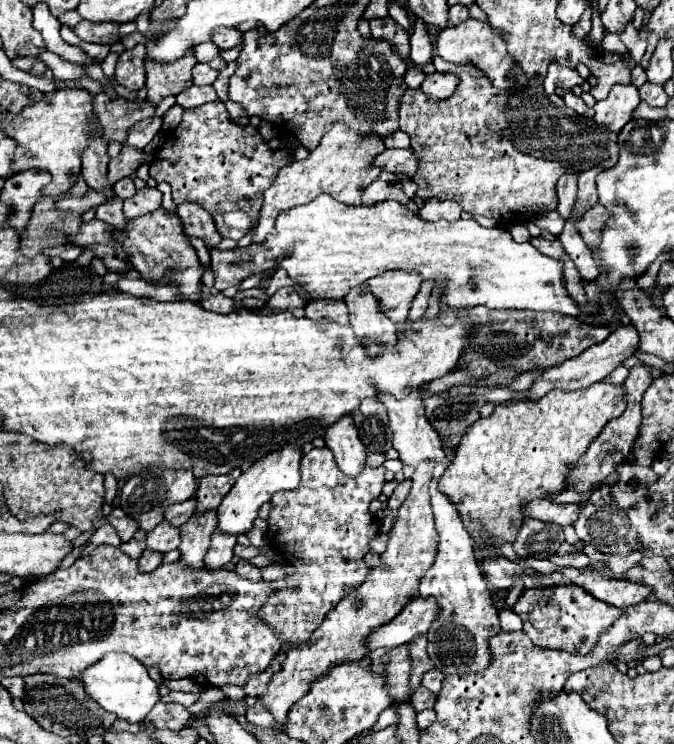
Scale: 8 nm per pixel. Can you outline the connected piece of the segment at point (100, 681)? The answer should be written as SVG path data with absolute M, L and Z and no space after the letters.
M126 653L104 655L98 663L84 669L78 681L84 685L84 691L90 699L94 699L102 709L118 715L118 719L124 719L128 723L140 723L160 699L158 685L150 679L148 669L138 659Z

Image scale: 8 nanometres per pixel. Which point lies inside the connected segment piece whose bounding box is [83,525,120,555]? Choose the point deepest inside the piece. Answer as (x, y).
(101, 537)

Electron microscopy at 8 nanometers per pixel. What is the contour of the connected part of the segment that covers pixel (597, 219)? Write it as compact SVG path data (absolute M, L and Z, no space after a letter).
M594 205L594 207L586 209L586 213L580 219L570 217L568 221L572 221L576 225L584 243L594 247L594 243L598 243L598 227L602 227L602 219L606 219L606 211L602 211L600 205Z

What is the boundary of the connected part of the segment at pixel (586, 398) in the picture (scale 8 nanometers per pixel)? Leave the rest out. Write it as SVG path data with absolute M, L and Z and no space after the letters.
M598 381L586 389L576 391L554 389L538 401L524 397L528 397L526 391L514 391L508 405L496 405L490 417L472 423L462 435L462 441L456 447L456 455L438 483L438 489L446 491L446 495L450 495L450 499L454 499L454 503L458 505L464 525L476 541L482 541L478 535L478 527L482 525L490 535L512 543L514 531L518 531L518 523L522 523L524 519L520 505L536 497L560 493L566 487L568 463L578 461L580 455L586 453L590 443L600 435L604 425L610 419L622 415L626 407L624 387L606 381Z

